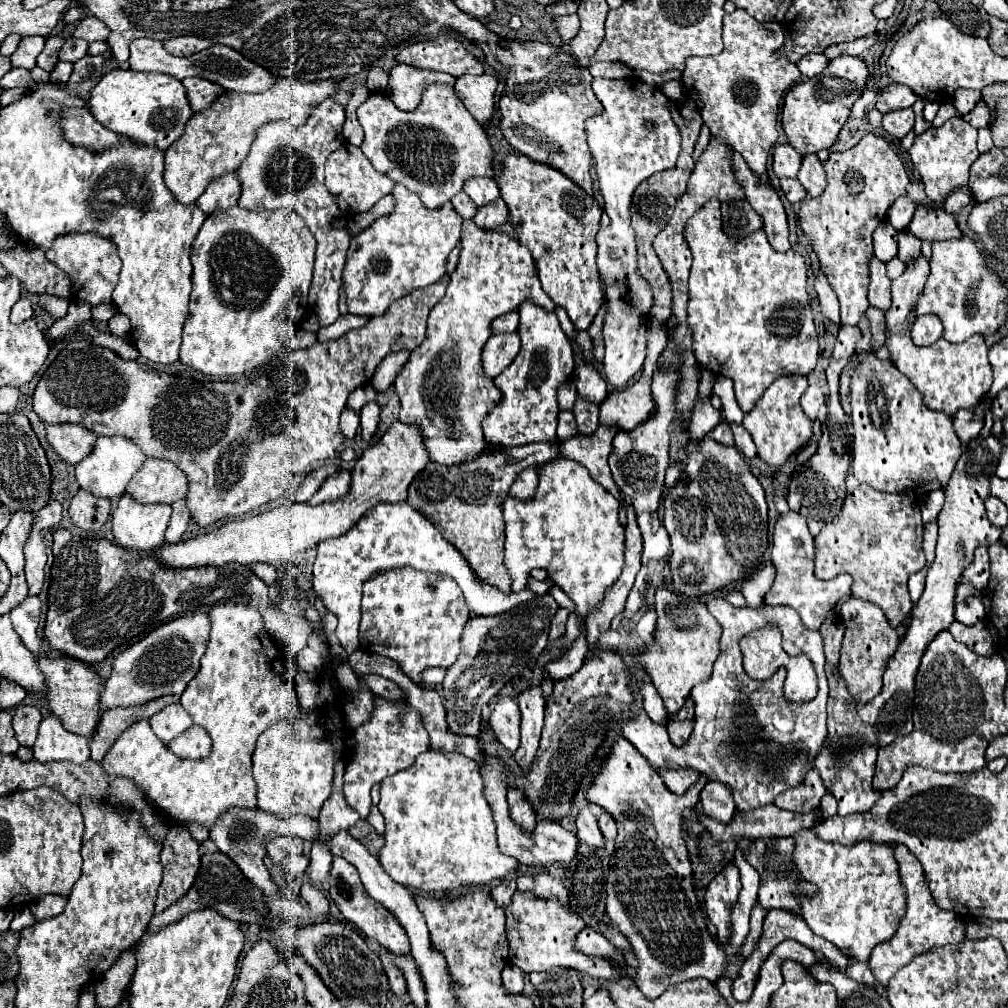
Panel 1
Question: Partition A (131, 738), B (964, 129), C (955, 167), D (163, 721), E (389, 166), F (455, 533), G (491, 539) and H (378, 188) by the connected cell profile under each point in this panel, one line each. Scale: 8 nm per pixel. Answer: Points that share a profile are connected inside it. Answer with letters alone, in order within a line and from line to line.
A
B C
D
E
F G
H

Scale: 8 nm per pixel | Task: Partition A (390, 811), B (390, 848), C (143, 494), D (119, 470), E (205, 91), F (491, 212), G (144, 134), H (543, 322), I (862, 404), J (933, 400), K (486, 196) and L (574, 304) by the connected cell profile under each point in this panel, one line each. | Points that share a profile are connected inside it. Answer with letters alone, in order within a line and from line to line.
A B
C
D
E
F
G
H
I
J
K
L

